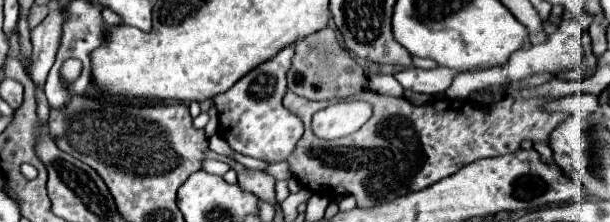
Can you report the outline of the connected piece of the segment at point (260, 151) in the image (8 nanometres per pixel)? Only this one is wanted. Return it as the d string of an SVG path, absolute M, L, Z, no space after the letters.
M295 44L281 48L273 58L259 64L237 80L227 92L213 98L219 112L219 136L235 150L265 162L281 162L295 148L297 140L303 136L303 122L291 114L283 104L283 94L287 90L285 74L291 68L291 58L295 54Z

